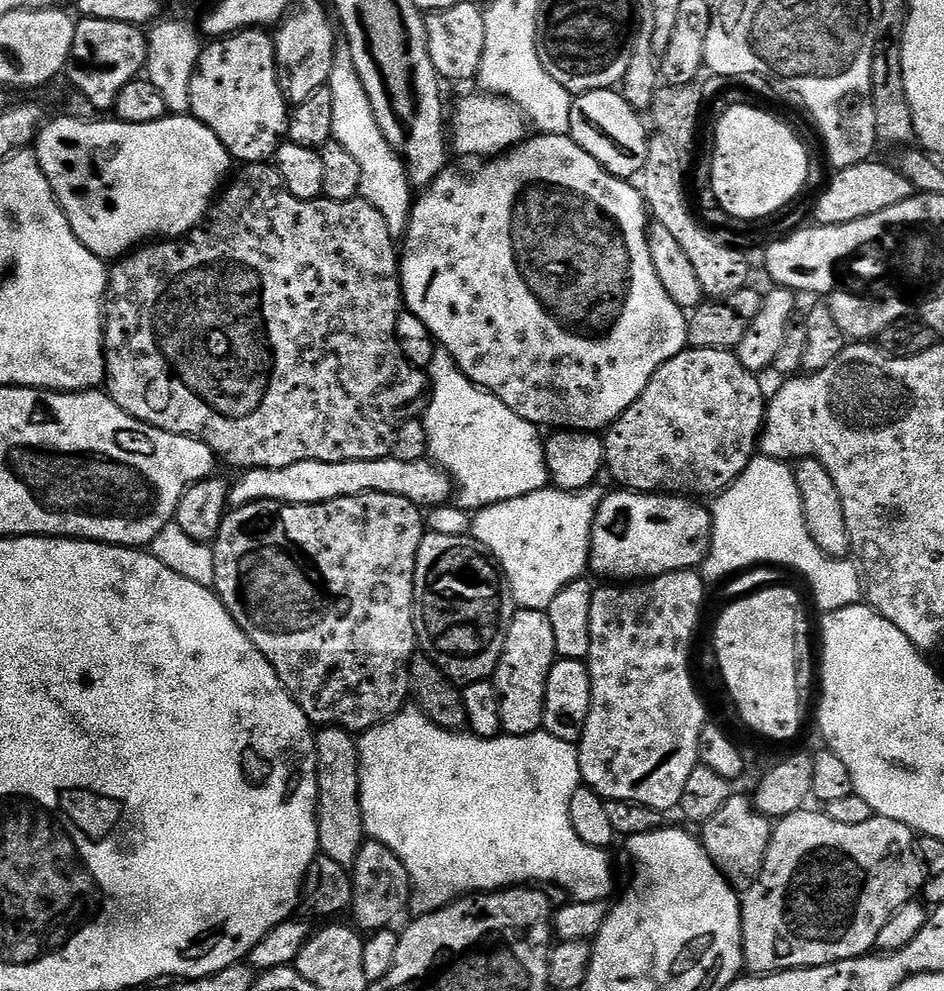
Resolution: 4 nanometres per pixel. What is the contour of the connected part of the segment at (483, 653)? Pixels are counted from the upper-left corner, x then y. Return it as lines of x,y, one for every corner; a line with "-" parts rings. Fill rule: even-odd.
425,531
422,546
418,546
416,573
414,574
414,630
416,643
423,655
429,656
457,686
492,680
506,642
506,630
514,611
512,591
486,546
476,541
475,536
434,534

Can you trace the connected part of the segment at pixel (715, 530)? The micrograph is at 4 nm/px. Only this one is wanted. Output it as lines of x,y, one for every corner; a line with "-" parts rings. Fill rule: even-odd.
763,454
753,456
744,473
715,497
713,504
712,548
702,565
705,581
720,580
755,564
781,564
808,579
821,613
861,603
866,585
859,567
851,559
831,560
814,546
814,538
806,530
795,471
785,461

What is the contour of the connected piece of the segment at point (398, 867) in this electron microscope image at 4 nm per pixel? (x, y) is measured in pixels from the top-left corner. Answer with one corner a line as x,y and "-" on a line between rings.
365,839
364,845
356,863
351,865
350,875
352,878
352,906
350,916
353,916
355,927
361,933
371,934
379,932
381,928
395,925
395,920
407,909
410,897
413,895
412,880
403,862
384,844
377,840

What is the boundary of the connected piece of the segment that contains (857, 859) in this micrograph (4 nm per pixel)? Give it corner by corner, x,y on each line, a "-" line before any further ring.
805,810
803,812
795,812
789,816
784,816
780,820
775,821
772,830
772,841
768,847
768,853
764,859
764,864
760,867
760,876
754,882
754,886
750,886
747,892
743,893
742,903
740,905
740,917
742,918
742,942
744,943
744,966
749,973
752,974
767,974
770,972
789,972
795,968
821,968
827,964
834,962
842,962
843,960
853,960
859,956
867,956
875,949
876,939
882,930
882,926
886,926
886,922
890,922
890,918
899,908
906,906
913,898
923,889
924,881
926,879
926,869
918,855
918,836
917,833
912,831
910,826
906,826
902,822
894,822
894,818
882,818
881,816
873,814
870,822
862,822
859,826
845,826
842,822
834,822
827,814
827,811
820,810
820,812
811,812

